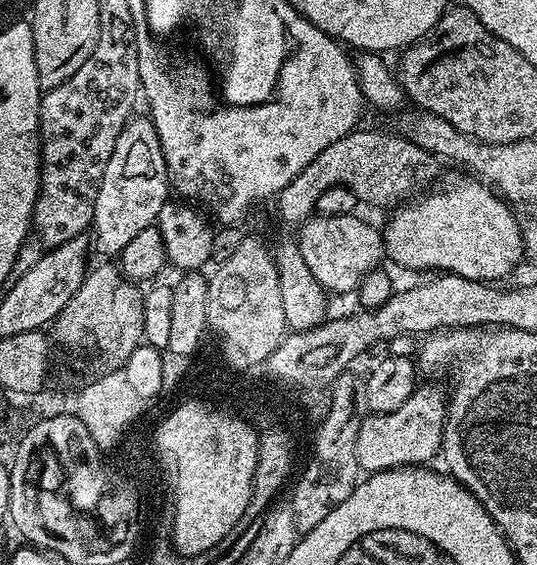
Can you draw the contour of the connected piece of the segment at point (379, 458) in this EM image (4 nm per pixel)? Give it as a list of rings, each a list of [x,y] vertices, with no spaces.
[[[421,383],[390,414],[369,414],[364,417],[362,430],[358,430],[358,442],[354,442],[354,458],[361,473],[385,472],[391,468],[424,466],[441,455],[444,443],[444,420],[448,417],[449,397],[432,384]]]

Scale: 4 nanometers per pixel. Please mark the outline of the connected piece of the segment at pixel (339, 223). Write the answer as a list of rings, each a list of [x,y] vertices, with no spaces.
[[[313,215],[299,225],[298,243],[302,258],[306,258],[306,266],[310,266],[310,274],[318,278],[318,282],[329,293],[355,293],[363,284],[366,274],[377,271],[376,264],[385,259],[384,237],[381,229],[359,220],[359,215],[321,216]]]

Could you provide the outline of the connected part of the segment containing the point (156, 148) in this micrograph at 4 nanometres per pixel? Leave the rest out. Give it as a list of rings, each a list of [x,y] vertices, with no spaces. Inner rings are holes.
[[[133,115],[124,125],[118,142],[114,142],[114,154],[106,162],[106,170],[96,186],[94,214],[90,225],[94,236],[94,252],[100,258],[116,258],[132,239],[134,234],[153,227],[159,212],[170,200],[170,177],[162,142],[158,142],[158,130],[147,115]]]

